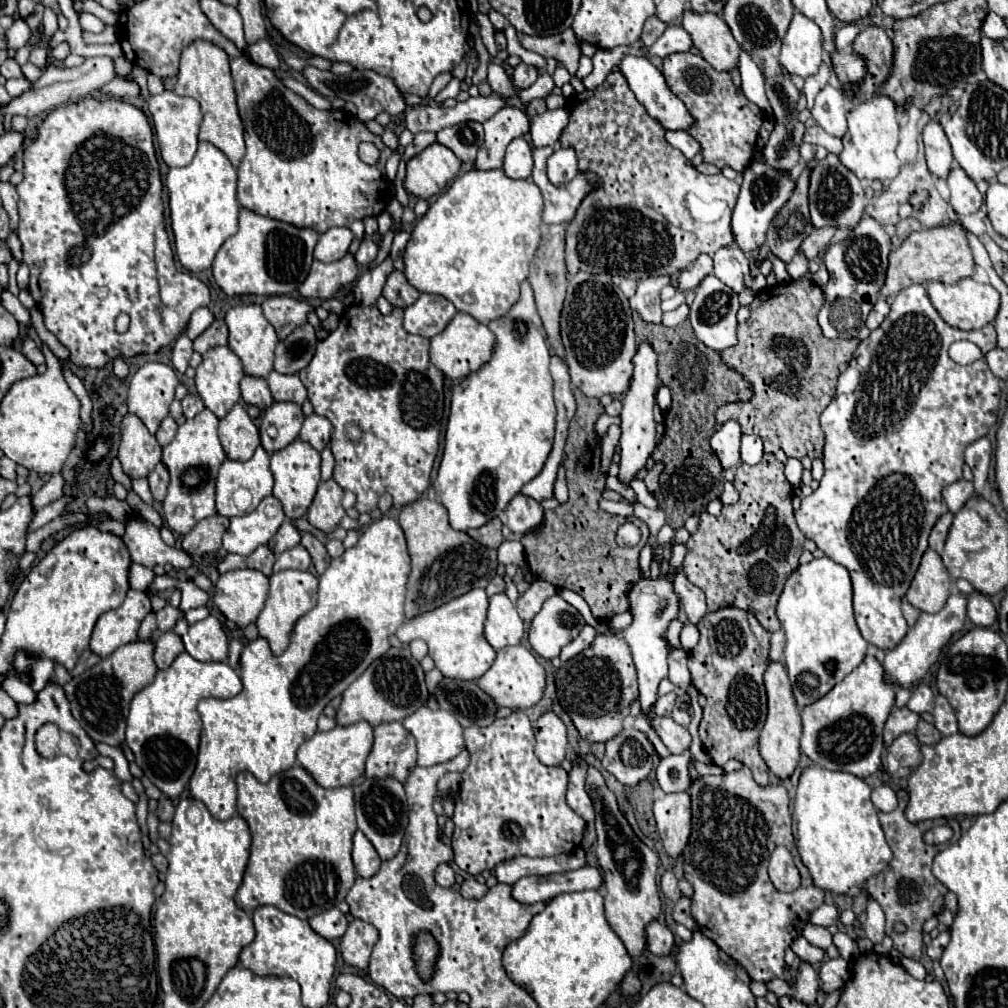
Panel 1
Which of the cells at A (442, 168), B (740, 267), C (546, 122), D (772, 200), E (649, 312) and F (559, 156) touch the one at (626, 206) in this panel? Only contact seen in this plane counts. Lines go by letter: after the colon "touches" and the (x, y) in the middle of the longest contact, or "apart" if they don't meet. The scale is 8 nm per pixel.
A: apart
B: touches (721, 247)
C: touches (564, 126)
D: touches (731, 215)
E: touches (656, 275)
F: touches (574, 153)

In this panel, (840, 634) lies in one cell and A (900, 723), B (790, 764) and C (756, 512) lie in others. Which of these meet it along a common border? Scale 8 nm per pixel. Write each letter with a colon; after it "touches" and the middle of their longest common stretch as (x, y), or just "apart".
A: apart
B: touches (790, 685)
C: touches (778, 598)

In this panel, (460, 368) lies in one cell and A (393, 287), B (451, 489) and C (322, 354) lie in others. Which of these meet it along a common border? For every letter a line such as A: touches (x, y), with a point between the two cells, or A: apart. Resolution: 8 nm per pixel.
A: apart
B: touches (490, 356)
C: touches (433, 363)

